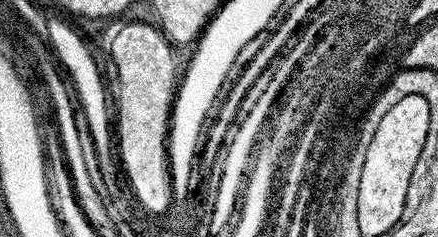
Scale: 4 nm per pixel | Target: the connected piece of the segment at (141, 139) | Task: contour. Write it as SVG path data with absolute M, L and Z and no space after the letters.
M131 23L111 39L111 59L115 62L115 79L119 82L117 155L135 190L135 198L155 217L173 200L169 151L165 146L177 94L175 55L171 50L172 44L162 30L147 23Z

